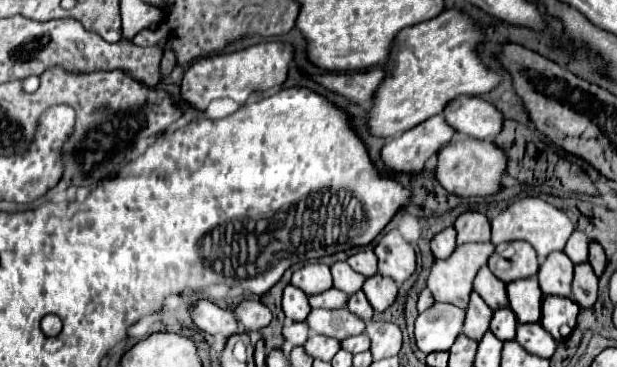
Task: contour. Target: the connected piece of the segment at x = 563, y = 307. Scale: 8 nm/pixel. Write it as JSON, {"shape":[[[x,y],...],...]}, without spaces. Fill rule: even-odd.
{"shape":[[[545,298],[543,300],[543,316],[541,326],[557,340],[559,328],[563,324],[575,328],[579,316],[579,306],[569,298]]]}

